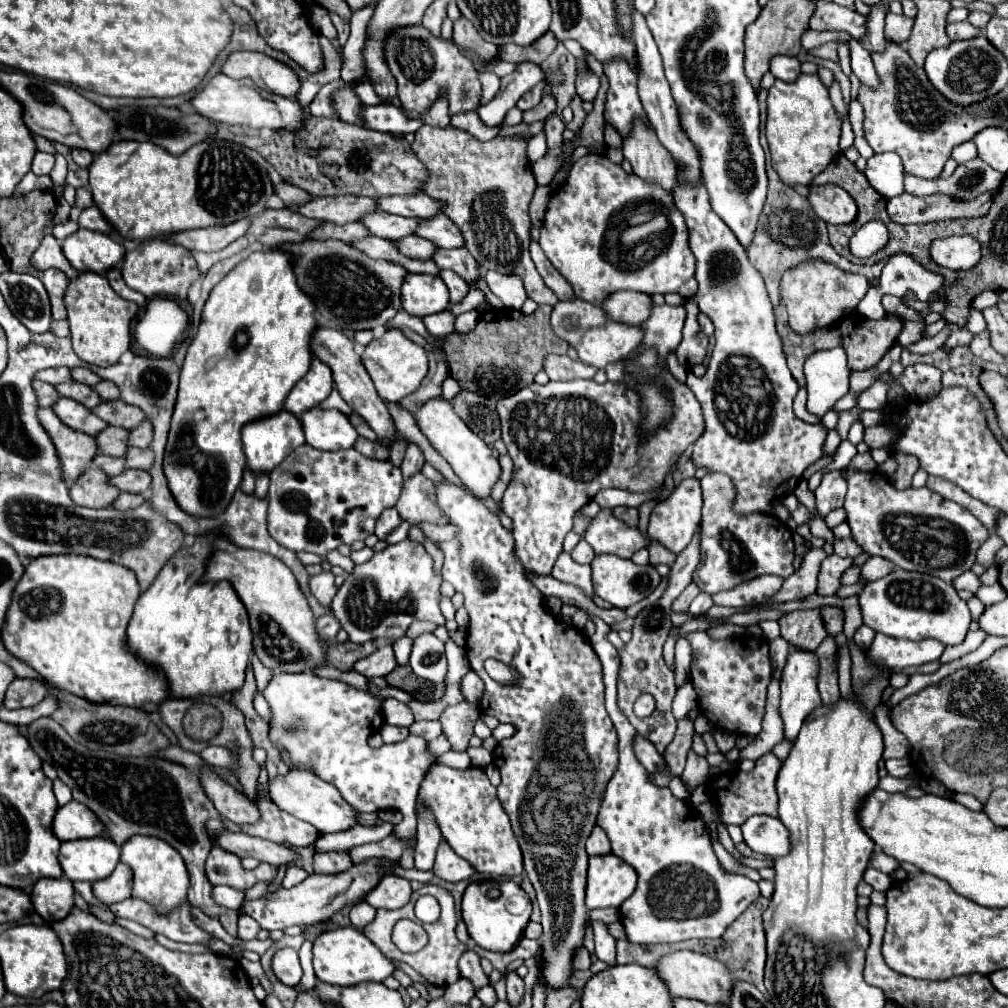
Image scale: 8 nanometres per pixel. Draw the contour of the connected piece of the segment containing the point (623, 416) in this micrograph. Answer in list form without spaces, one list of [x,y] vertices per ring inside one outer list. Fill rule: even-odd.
[[[644,352],[642,356],[636,358],[634,364],[630,362],[630,366],[628,366],[630,370],[634,370],[634,372],[638,372],[638,374],[646,374],[646,376],[658,374],[658,376],[662,376],[662,380],[666,380],[666,384],[668,384],[668,388],[670,388],[670,392],[672,392],[672,398],[674,398],[674,420],[672,420],[666,428],[662,428],[662,430],[658,430],[656,434],[652,434],[650,440],[648,440],[646,444],[640,444],[640,442],[638,442],[638,436],[636,436],[636,432],[638,432],[638,420],[640,420],[640,410],[638,410],[640,400],[638,400],[638,394],[636,394],[634,390],[626,388],[624,384],[612,384],[612,382],[596,384],[594,380],[568,380],[568,382],[548,382],[548,384],[540,386],[540,384],[534,382],[534,384],[522,388],[518,394],[508,396],[508,398],[504,398],[504,400],[498,402],[498,414],[500,414],[500,422],[502,422],[502,440],[504,440],[504,444],[506,444],[506,448],[508,448],[508,454],[510,454],[510,458],[512,458],[512,462],[514,462],[514,476],[512,476],[512,482],[508,484],[508,488],[506,488],[506,492],[504,492],[504,498],[502,498],[502,512],[508,514],[508,516],[512,518],[512,534],[514,534],[514,540],[516,540],[514,552],[516,552],[516,556],[520,558],[522,566],[524,566],[528,572],[532,572],[532,574],[536,574],[536,576],[548,576],[548,574],[552,572],[552,566],[554,566],[554,562],[556,562],[556,556],[562,554],[564,536],[573,528],[574,512],[580,510],[586,502],[590,502],[590,500],[594,498],[596,492],[600,492],[600,490],[604,490],[604,488],[618,488],[618,490],[628,490],[628,492],[652,492],[652,490],[658,490],[658,488],[664,484],[666,474],[674,474],[674,470],[678,468],[678,460],[680,460],[680,456],[684,454],[684,450],[686,450],[690,444],[694,444],[694,440],[702,434],[702,430],[704,430],[704,420],[702,420],[702,410],[700,410],[698,400],[694,398],[694,394],[690,392],[690,388],[688,388],[686,384],[680,384],[678,380],[674,380],[674,376],[672,376],[670,372],[656,372],[656,364],[658,364],[658,356],[656,356],[654,352]]]

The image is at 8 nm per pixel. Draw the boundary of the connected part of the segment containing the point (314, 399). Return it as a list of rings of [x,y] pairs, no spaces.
[[[314,358],[312,366],[308,370],[308,374],[304,378],[300,378],[296,382],[296,386],[292,388],[292,392],[288,394],[284,408],[296,416],[300,416],[302,412],[318,406],[322,400],[328,398],[328,394],[332,392],[334,380],[332,380],[332,372],[330,368]]]

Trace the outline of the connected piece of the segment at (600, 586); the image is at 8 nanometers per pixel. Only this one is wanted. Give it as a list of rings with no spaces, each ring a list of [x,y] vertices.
[[[600,554],[592,560],[594,592],[602,600],[610,602],[614,608],[630,608],[632,604],[650,596],[654,592],[654,588],[658,586],[658,582],[660,582],[660,574],[650,564],[648,566],[638,566],[632,560],[624,560],[624,558],[614,556],[614,554]]]

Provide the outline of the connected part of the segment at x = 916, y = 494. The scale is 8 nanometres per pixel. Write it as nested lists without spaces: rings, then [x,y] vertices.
[[[878,470],[858,472],[858,474],[844,472],[844,476],[848,480],[848,494],[844,504],[846,520],[848,520],[848,526],[852,528],[852,538],[862,546],[864,552],[888,558],[896,562],[898,568],[904,568],[904,570],[916,570],[916,572],[926,572],[930,576],[938,576],[944,582],[954,580],[954,576],[960,576],[962,572],[970,570],[976,564],[976,552],[988,538],[988,532],[970,510],[956,504],[954,500],[948,500],[936,494],[928,486],[898,490]]]

